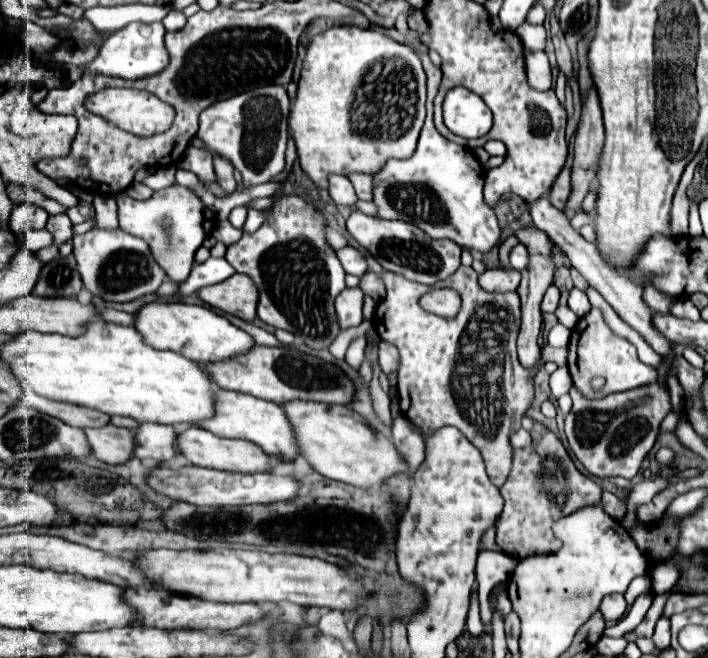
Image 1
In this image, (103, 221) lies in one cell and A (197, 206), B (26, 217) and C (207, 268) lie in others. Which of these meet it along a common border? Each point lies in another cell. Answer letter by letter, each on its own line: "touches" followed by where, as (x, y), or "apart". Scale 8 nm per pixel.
A: touches (117, 212)
B: apart
C: apart

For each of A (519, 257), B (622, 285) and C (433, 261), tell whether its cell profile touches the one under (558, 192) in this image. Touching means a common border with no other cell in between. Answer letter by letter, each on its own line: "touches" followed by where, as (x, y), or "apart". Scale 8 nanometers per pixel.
A: apart
B: touches (552, 205)
C: apart

